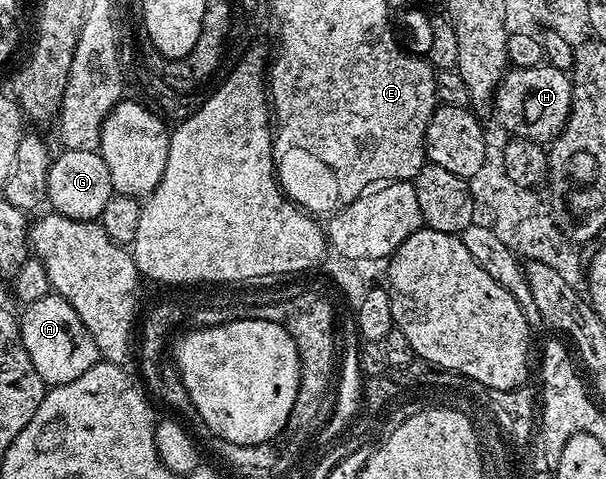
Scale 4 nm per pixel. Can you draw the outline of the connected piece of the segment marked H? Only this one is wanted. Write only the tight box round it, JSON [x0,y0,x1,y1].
[494,64,572,142]

